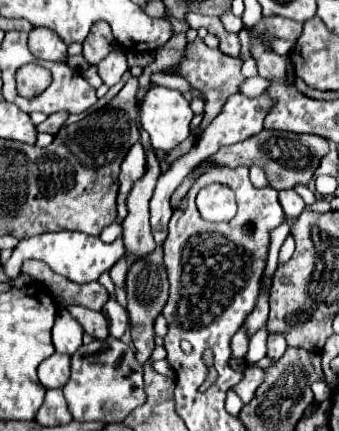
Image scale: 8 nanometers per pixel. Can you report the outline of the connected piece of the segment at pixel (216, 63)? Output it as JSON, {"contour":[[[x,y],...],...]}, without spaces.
{"contour":[[[196,37],[194,43],[186,45],[184,59],[176,67],[168,69],[168,73],[180,75],[182,79],[186,79],[190,83],[192,89],[196,89],[196,91],[200,91],[204,95],[204,99],[206,99],[206,115],[204,115],[204,119],[200,123],[202,130],[220,113],[222,103],[226,103],[226,99],[232,93],[238,93],[238,85],[244,81],[244,77],[240,73],[240,67],[242,67],[240,57],[228,57],[228,55],[220,53],[218,49],[210,49],[210,47],[206,47],[206,43],[202,39]]]}

